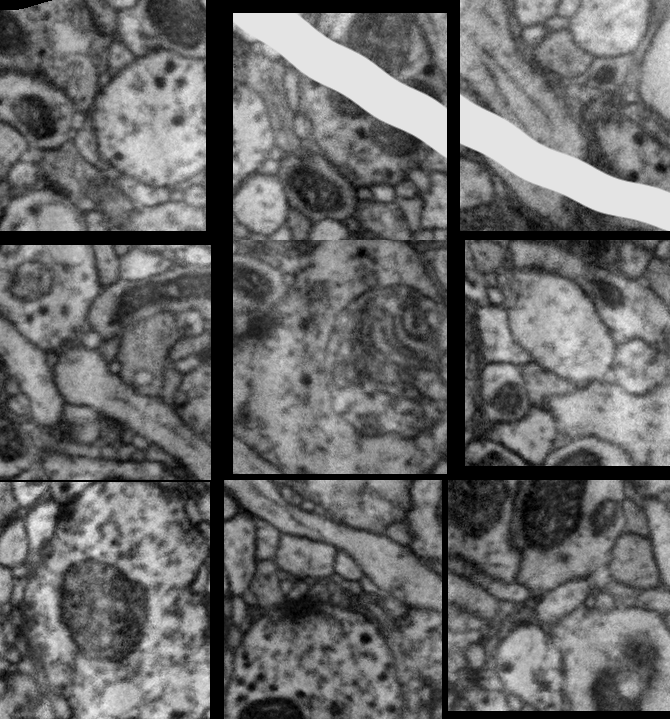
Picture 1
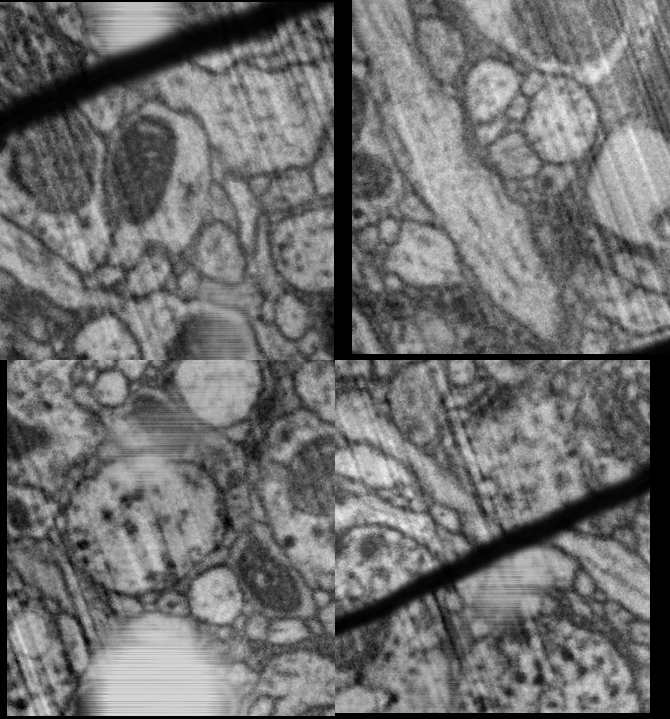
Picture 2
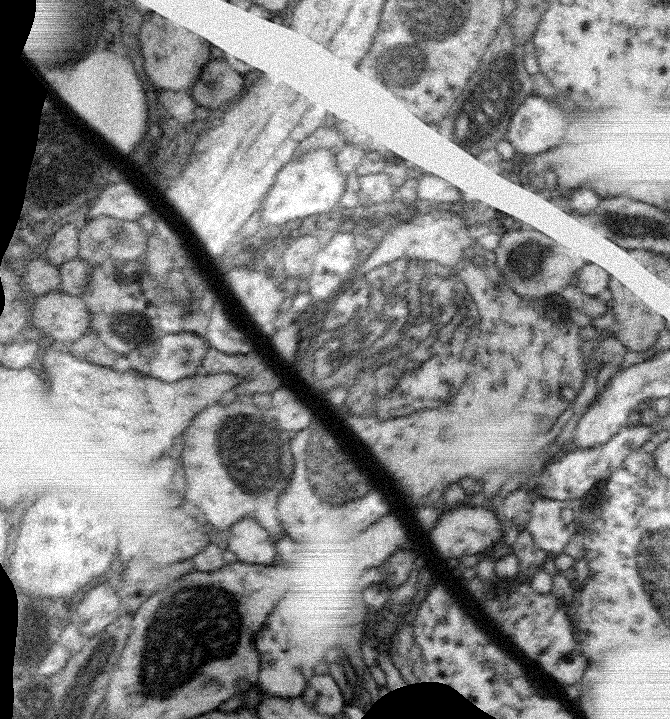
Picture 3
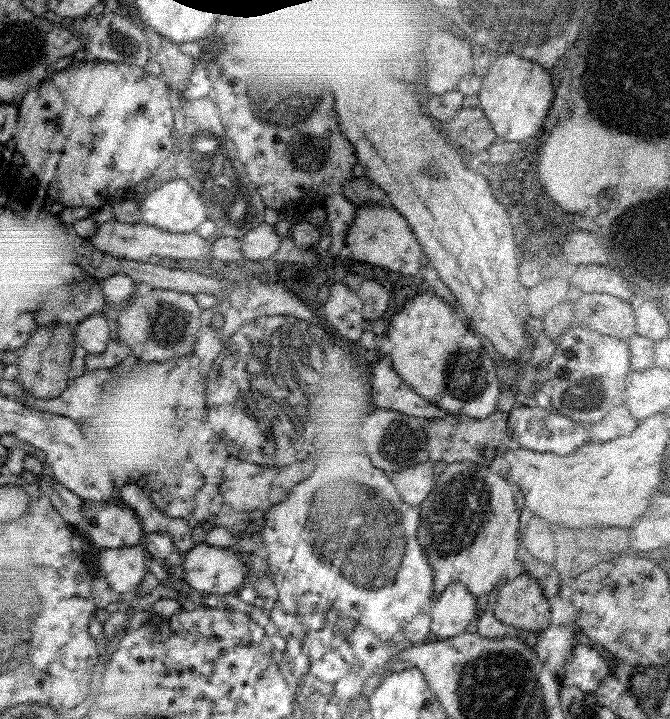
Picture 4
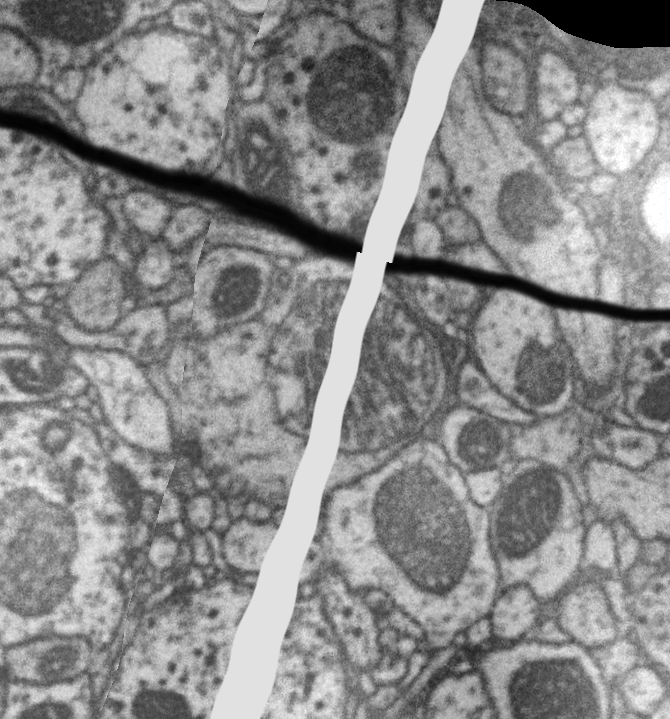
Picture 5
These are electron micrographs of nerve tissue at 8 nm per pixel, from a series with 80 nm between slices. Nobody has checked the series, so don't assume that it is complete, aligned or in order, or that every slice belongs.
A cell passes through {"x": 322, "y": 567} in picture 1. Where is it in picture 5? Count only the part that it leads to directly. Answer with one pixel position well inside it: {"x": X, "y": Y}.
{"x": 257, "y": 548}

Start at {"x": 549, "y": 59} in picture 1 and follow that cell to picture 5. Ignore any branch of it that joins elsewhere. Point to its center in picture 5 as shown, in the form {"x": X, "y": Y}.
{"x": 571, "y": 156}

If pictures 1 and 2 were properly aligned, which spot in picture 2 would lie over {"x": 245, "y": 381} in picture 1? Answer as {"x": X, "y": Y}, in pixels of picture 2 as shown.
{"x": 494, "y": 449}

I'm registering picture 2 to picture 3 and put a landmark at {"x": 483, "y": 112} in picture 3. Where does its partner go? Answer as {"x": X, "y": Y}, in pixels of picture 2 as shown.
{"x": 272, "y": 582}

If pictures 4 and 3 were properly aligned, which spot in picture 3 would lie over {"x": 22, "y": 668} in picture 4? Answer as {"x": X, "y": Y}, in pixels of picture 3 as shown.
{"x": 656, "y": 616}

